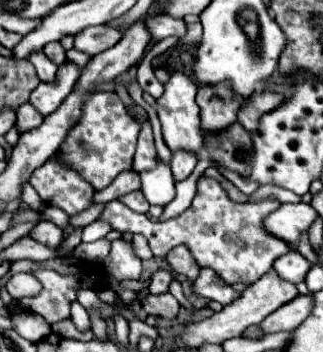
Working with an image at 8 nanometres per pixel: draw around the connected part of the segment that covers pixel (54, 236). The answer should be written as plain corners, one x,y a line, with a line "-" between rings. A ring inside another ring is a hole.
41,220
33,232
31,232
31,238
49,246
49,248
57,248
61,242
63,242
63,230
59,226
55,226
53,222
47,222
47,220

